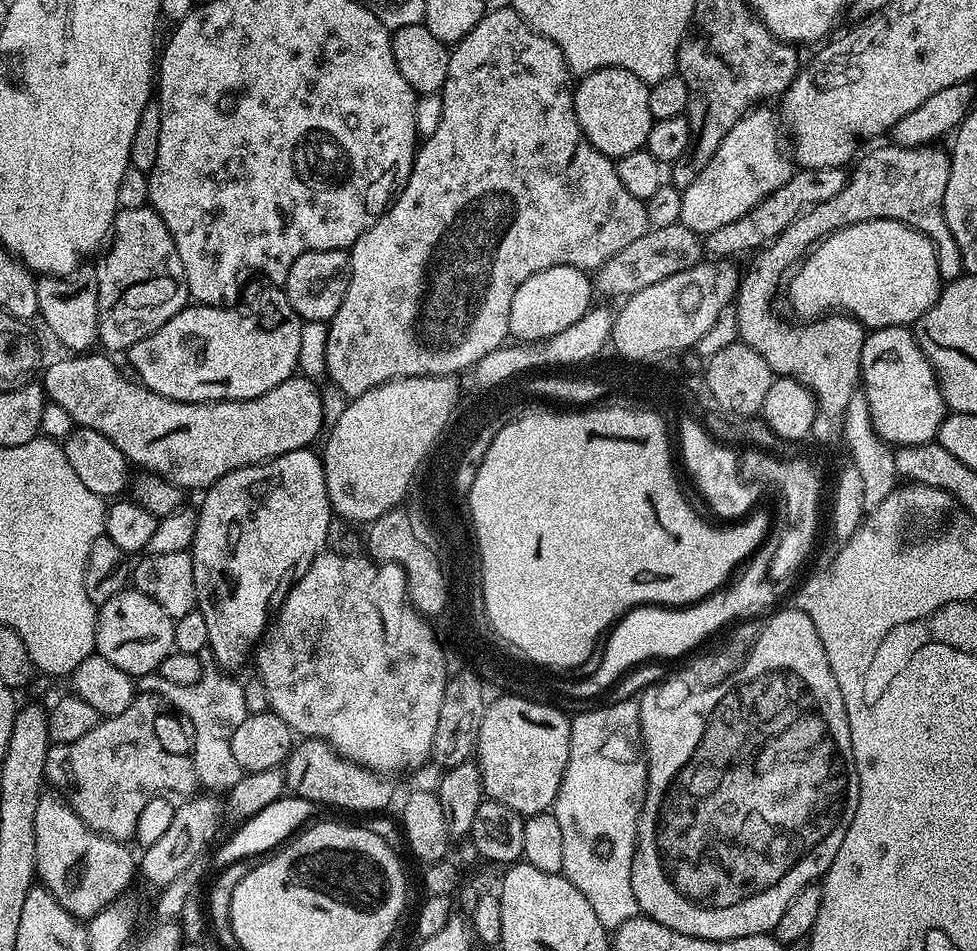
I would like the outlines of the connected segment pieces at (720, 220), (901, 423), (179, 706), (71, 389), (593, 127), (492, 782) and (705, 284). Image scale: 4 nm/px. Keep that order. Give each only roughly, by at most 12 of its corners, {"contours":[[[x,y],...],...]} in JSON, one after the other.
{"contours":[[[753,108],[682,189],[697,234],[742,218],[790,182],[782,128]],[[913,329],[864,337],[860,379],[889,446],[936,439],[940,383]],[[208,662],[194,686],[159,674],[147,691],[194,722],[196,782],[224,794],[244,777],[234,730],[250,714],[244,686]],[[68,354],[42,379],[73,425],[207,490],[313,445],[320,388],[195,404]],[[599,68],[575,81],[582,134],[613,158],[652,129],[649,85]],[[503,694],[484,709],[483,795],[547,812],[572,722],[552,702]],[[724,258],[627,297],[611,351],[643,362],[695,349],[736,299]]]}

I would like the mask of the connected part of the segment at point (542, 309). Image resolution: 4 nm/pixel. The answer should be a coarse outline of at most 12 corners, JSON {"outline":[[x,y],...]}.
{"outline":[[589,273],[526,278],[508,311],[513,337],[549,340],[593,307]]}

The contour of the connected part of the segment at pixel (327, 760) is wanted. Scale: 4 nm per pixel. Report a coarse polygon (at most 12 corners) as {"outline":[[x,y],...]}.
{"outline":[[304,738],[282,765],[292,796],[376,814],[391,779]]}

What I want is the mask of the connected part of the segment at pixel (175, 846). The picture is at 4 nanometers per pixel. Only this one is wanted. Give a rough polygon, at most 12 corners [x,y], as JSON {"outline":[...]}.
{"outline":[[196,794],[139,857],[155,886],[197,863],[222,824],[215,795]]}

